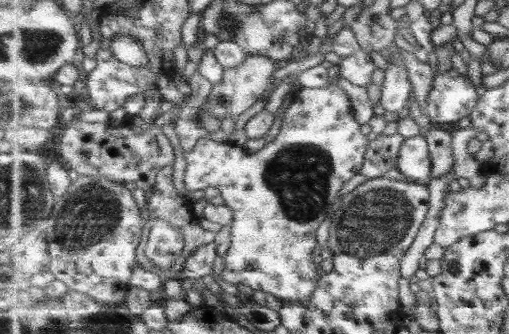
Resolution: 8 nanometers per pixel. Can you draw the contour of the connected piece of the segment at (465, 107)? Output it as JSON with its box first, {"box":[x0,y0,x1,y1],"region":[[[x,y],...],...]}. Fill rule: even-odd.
{"box":[426,69,478,124],"region":[[[455,69],[437,74],[433,80],[426,111],[435,124],[457,123],[471,116],[478,104],[477,86]]]}

